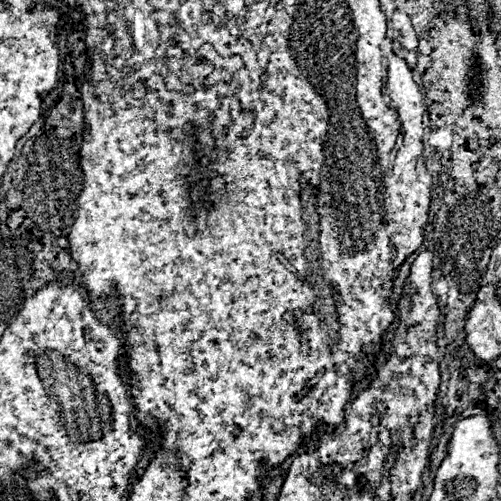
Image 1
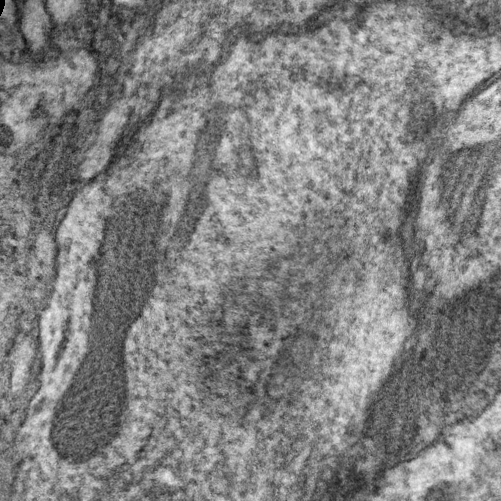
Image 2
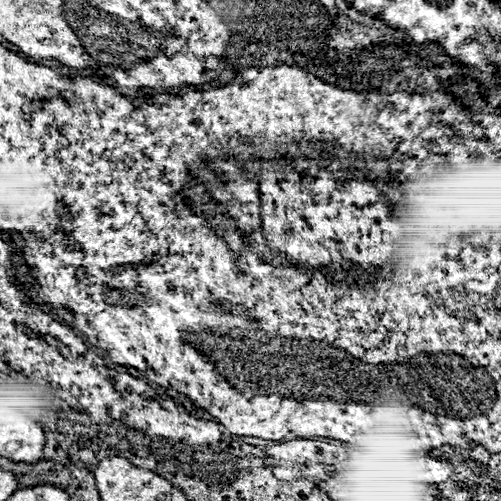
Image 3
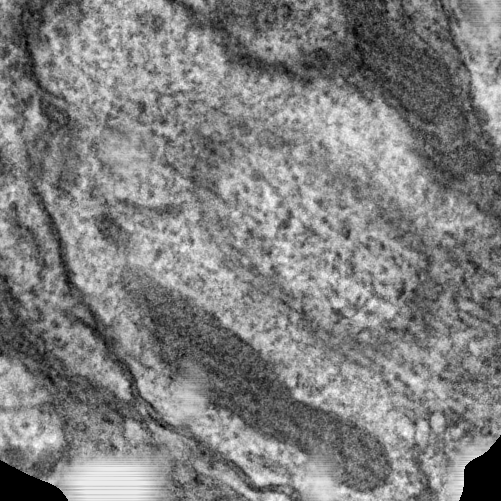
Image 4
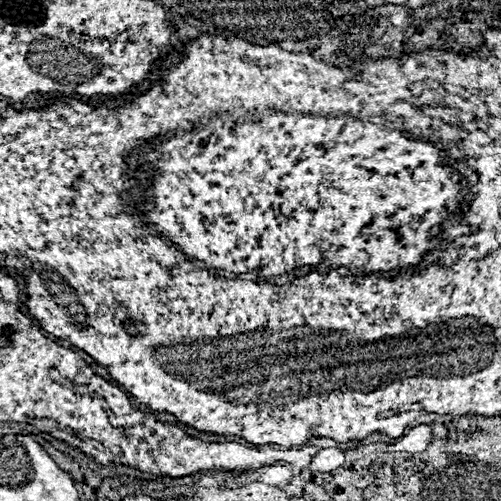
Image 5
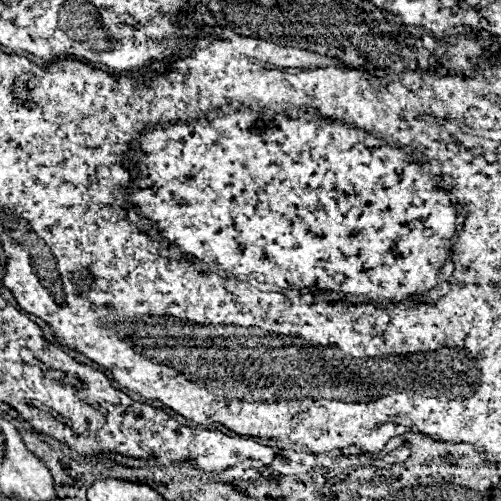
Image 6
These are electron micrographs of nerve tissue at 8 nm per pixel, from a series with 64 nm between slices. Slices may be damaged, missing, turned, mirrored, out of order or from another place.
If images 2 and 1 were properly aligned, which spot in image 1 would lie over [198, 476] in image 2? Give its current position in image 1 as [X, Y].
[207, 18]

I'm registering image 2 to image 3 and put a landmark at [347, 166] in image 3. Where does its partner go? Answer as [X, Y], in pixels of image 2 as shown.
[307, 379]

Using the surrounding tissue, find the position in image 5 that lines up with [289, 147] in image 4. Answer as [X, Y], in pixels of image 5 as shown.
[212, 141]

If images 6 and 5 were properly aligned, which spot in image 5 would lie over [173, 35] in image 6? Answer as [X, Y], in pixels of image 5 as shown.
[144, 45]

